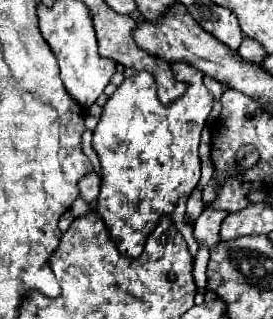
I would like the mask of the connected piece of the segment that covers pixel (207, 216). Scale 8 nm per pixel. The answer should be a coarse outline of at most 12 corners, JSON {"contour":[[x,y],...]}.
{"contour":[[205,208],[193,224],[197,244],[219,244],[227,212]]}

